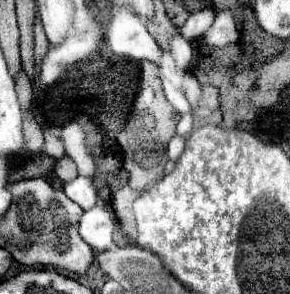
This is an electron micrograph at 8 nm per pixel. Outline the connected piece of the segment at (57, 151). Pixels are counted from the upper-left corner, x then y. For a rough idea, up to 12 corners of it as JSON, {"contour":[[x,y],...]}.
{"contour":[[46,131],[44,153],[54,159],[64,157],[60,137]]}

